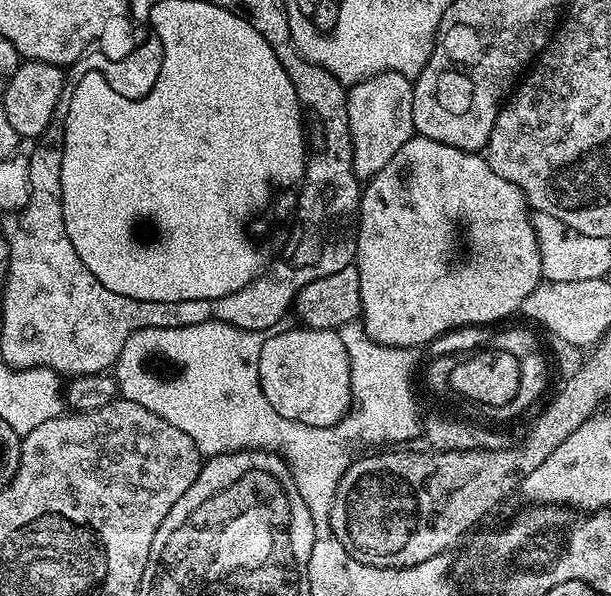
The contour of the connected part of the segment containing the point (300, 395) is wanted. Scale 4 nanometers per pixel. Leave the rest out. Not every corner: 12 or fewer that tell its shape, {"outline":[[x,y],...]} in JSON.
{"outline":[[341,332],[263,340],[258,372],[284,419],[333,427],[350,411]]}

